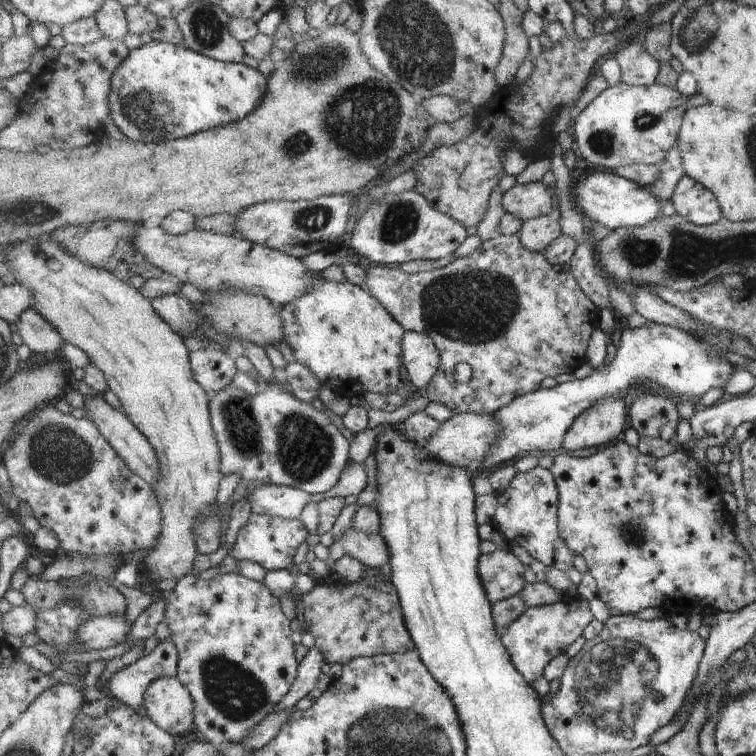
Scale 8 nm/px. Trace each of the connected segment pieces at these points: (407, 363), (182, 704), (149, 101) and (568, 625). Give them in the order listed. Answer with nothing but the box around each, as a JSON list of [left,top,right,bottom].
[[404,331,441,390],[144,677,195,736],[109,41,267,141],[501,596,593,682]]

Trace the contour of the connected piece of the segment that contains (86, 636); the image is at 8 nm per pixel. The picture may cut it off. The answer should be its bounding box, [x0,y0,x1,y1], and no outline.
[77,616,132,650]

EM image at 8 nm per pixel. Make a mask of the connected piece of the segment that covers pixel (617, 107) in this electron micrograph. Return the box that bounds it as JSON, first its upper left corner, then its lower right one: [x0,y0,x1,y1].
[574,81,688,170]

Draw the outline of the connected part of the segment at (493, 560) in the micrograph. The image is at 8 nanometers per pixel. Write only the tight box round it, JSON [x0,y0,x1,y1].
[479,548,528,605]

